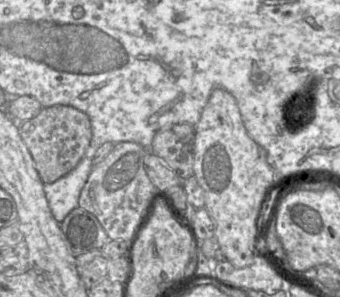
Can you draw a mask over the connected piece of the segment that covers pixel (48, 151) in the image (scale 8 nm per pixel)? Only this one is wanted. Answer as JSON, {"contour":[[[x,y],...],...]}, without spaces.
{"contour":[[[70,105],[44,107],[35,117],[18,124],[21,138],[44,184],[58,180],[75,168],[84,156],[92,137],[87,114]]]}

